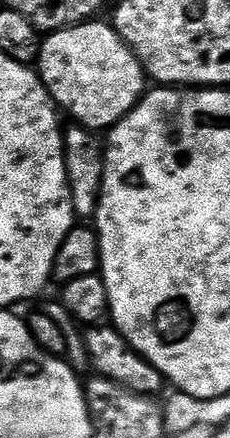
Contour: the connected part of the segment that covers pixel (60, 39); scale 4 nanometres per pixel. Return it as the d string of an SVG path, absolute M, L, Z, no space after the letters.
M100 22L79 23L78 26L68 27L64 31L51 32L40 45L38 74L57 108L65 112L68 110L79 126L104 133L115 127L118 121L125 119L140 102L146 91L146 72L137 61L136 54L125 45L124 38L117 33L116 28L107 22Z

